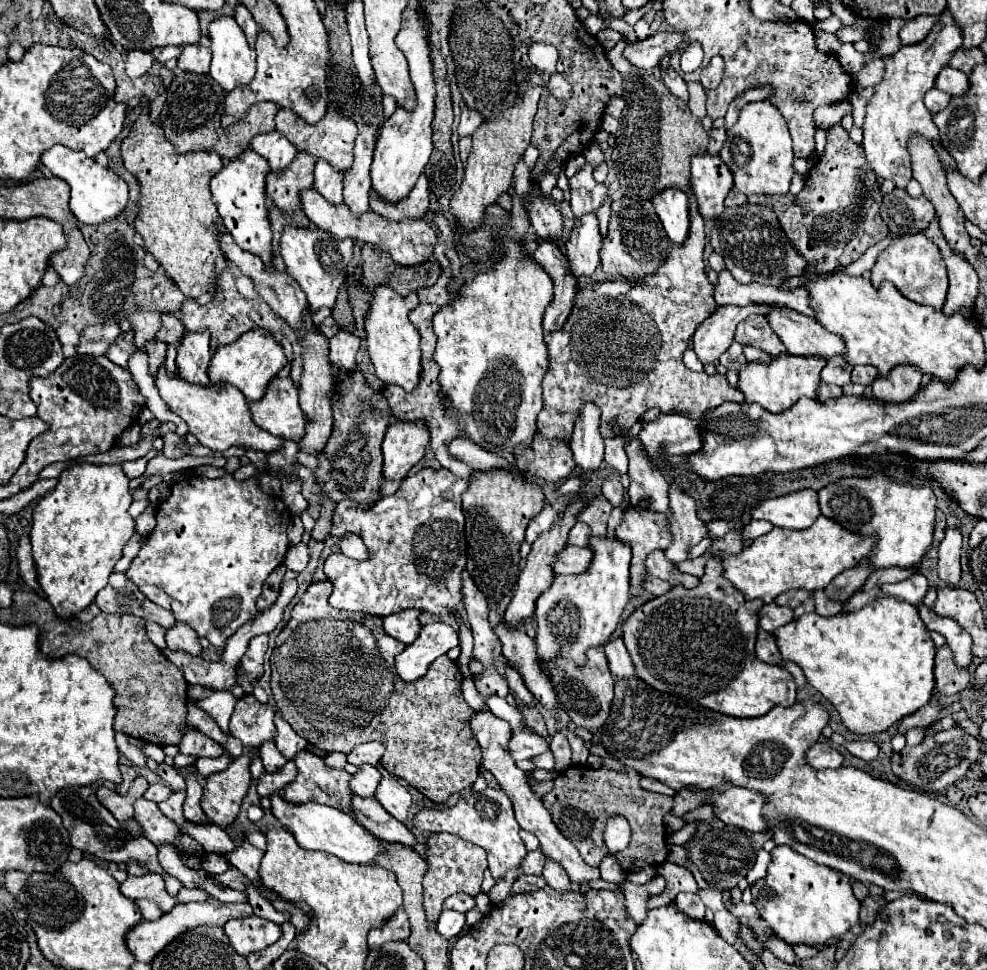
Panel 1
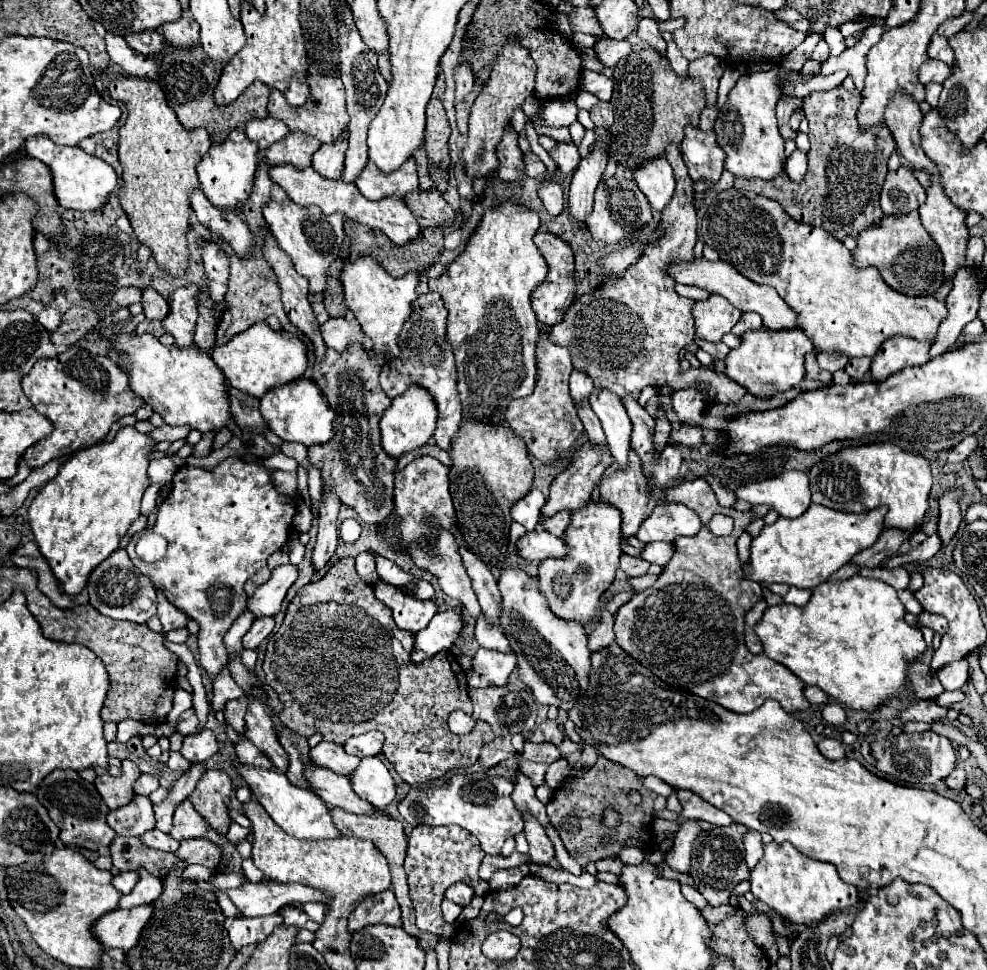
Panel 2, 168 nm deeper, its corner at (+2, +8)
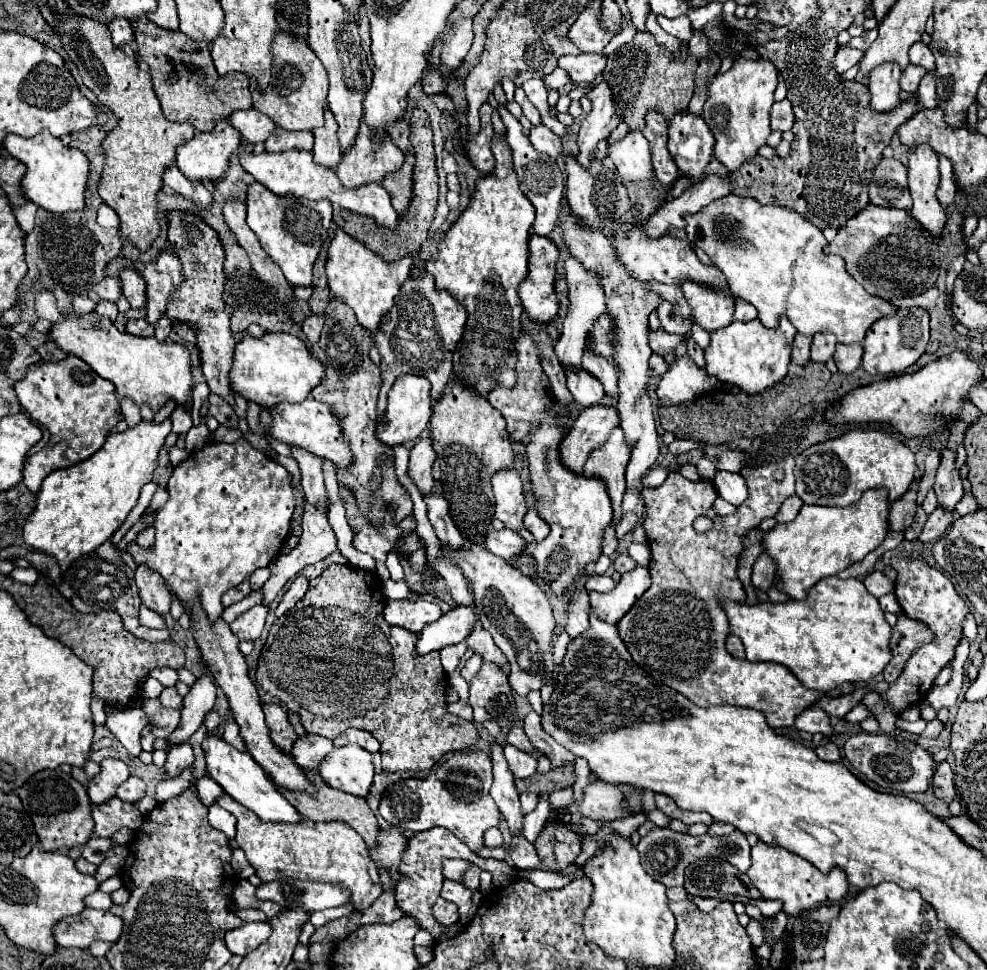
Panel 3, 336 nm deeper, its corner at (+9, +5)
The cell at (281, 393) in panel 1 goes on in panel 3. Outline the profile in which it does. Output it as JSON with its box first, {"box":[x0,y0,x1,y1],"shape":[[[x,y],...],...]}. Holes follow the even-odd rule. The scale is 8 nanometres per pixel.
{"box":[269,395,351,467],"shape":[[[311,395],[301,401],[301,403],[279,403],[275,407],[269,407],[271,413],[271,425],[269,425],[269,435],[281,443],[293,445],[307,449],[309,453],[333,461],[337,467],[345,467],[351,461],[351,453],[341,437],[341,429],[337,425],[337,419],[329,413],[327,405],[321,405],[317,399]]]}

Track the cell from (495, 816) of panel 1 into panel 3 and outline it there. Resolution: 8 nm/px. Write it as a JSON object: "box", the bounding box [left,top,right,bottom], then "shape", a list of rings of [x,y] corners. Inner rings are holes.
{"box":[379,753,501,851],"shape":[[[457,753],[455,757],[437,765],[437,769],[423,779],[407,779],[391,785],[381,799],[379,815],[407,835],[415,835],[437,825],[447,827],[471,851],[479,851],[485,847],[485,831],[499,827],[501,823],[501,811],[489,795],[491,783],[491,759],[485,753]]]}

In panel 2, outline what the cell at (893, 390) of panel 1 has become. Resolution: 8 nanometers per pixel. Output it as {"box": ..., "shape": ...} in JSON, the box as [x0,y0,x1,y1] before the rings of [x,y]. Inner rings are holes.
{"box":[870,338,930,380],"shape":[[[890,338],[888,342],[884,342],[884,346],[880,346],[876,358],[872,358],[870,372],[876,380],[886,380],[888,376],[906,368],[908,364],[926,364],[930,360],[928,350],[930,344],[916,342],[916,338]]]}

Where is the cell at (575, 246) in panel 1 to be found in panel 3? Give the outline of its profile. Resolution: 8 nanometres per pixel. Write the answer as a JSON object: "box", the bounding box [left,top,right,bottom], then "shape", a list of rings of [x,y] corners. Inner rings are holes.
{"box":[577,81,619,169],"shape":[[[605,81],[595,85],[587,93],[587,97],[593,103],[593,111],[581,121],[581,129],[577,137],[577,145],[579,145],[577,163],[583,169],[589,169],[591,163],[595,161],[597,143],[605,141],[609,133],[619,125],[619,117],[615,113],[613,99],[611,99],[611,89],[605,85]]]}

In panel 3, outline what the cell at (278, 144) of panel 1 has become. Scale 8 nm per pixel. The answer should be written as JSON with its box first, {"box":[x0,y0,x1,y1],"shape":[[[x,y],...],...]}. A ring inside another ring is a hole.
{"box":[229,109,277,143],"shape":[[[257,109],[237,111],[229,117],[229,123],[241,133],[247,143],[265,143],[267,137],[277,129],[277,125]]]}

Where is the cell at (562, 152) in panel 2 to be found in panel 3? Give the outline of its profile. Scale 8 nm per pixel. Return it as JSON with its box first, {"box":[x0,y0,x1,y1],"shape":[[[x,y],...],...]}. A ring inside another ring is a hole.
{"box":[529,125,563,159],"shape":[[[545,125],[533,127],[533,129],[531,129],[531,135],[529,135],[529,141],[531,141],[531,145],[533,145],[539,153],[549,155],[551,159],[557,159],[557,157],[563,155],[561,139],[559,139],[551,129],[547,129]]]}

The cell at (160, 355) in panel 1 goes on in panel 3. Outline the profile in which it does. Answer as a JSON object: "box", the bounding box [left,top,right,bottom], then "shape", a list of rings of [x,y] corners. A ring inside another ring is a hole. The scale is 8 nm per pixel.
{"box":[125,319,155,337],"shape":[[[133,319],[133,321],[129,321],[127,327],[125,327],[125,331],[131,333],[131,335],[137,335],[137,337],[153,337],[153,333],[155,333],[153,325],[149,325],[145,319]]]}

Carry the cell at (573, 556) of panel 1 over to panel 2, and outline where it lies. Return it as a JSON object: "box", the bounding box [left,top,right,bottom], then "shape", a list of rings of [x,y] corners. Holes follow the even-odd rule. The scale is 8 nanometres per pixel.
{"box":[516,528,568,560],"shape":[[[536,528],[532,532],[526,532],[516,540],[516,554],[526,560],[546,560],[546,558],[560,558],[566,554],[568,546],[562,538],[552,536],[550,532]]]}

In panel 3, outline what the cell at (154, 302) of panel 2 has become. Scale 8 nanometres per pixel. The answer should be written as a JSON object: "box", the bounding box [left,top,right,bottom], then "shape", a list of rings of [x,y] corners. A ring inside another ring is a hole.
{"box":[121,269,147,309],"shape":[[[133,269],[121,271],[123,281],[123,295],[131,303],[131,309],[145,309],[147,307],[147,295],[145,295],[145,281],[143,277]]]}

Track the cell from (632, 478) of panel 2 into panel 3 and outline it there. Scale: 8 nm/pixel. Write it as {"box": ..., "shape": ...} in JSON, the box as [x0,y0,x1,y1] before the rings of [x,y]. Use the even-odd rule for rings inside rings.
{"box":[583,427,629,523],"shape":[[[617,427],[617,429],[613,429],[613,433],[609,435],[609,441],[607,441],[601,449],[595,449],[595,451],[591,453],[589,461],[585,463],[585,471],[583,471],[585,477],[589,477],[589,479],[601,479],[601,481],[605,483],[607,493],[609,493],[609,497],[611,497],[613,511],[615,511],[613,523],[621,521],[621,497],[623,497],[623,493],[625,493],[625,465],[627,465],[627,461],[629,461],[629,445],[627,445],[627,441],[625,441],[625,437],[623,437],[621,427]]]}

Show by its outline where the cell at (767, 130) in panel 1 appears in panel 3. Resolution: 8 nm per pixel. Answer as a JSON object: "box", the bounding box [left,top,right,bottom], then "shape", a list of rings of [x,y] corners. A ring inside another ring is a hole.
{"box":[703,59,777,171],"shape":[[[737,59],[733,67],[717,75],[709,85],[709,99],[703,107],[703,119],[715,137],[713,155],[729,171],[737,171],[745,161],[757,155],[771,135],[769,109],[773,105],[773,91],[777,87],[777,69],[773,63]]]}

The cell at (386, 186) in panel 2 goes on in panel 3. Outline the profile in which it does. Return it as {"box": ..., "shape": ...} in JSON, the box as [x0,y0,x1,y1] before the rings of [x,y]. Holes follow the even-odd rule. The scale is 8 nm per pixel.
{"box":[337,121,405,189],"shape":[[[361,121],[361,127],[359,127],[359,137],[353,145],[353,149],[349,153],[343,153],[343,159],[341,159],[341,165],[337,167],[337,175],[341,179],[341,183],[347,187],[347,189],[357,189],[361,185],[369,185],[369,183],[381,183],[387,175],[391,173],[397,173],[405,163],[405,155],[403,151],[387,137],[385,141],[375,141],[373,135],[369,133],[367,125]]]}

